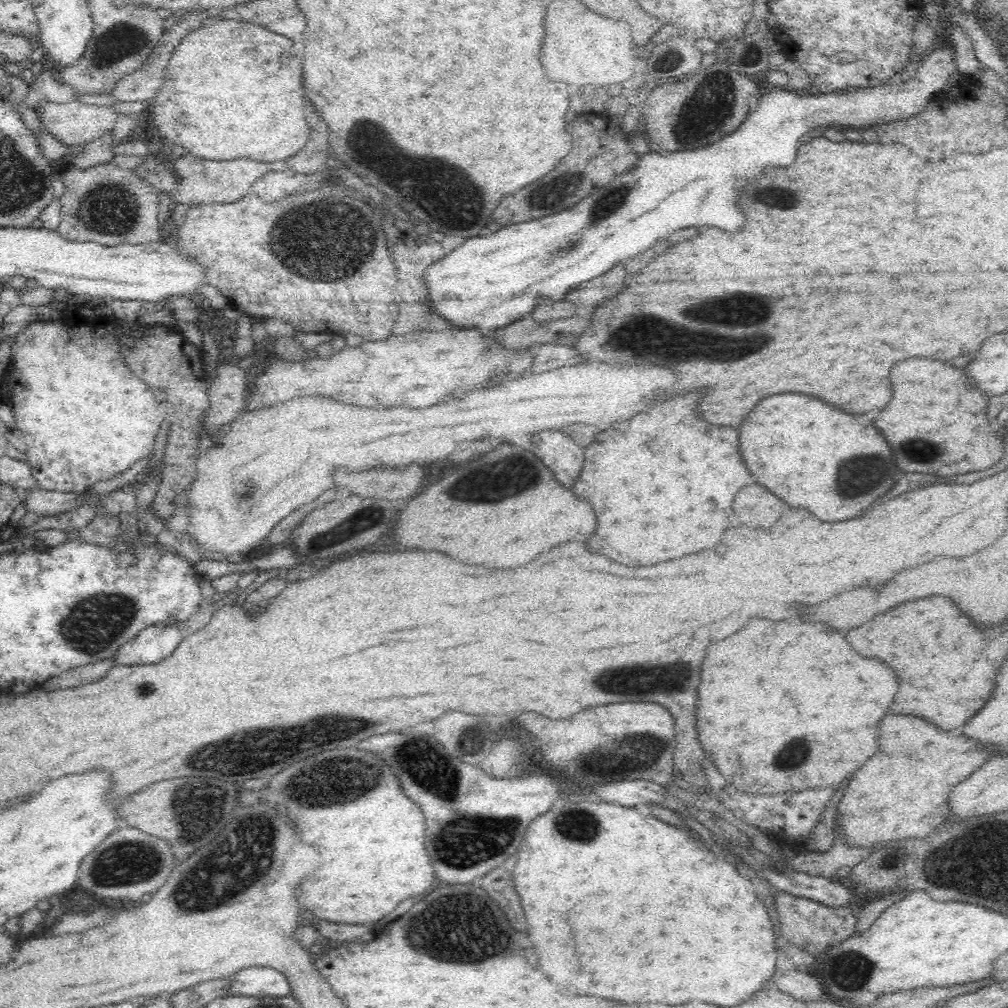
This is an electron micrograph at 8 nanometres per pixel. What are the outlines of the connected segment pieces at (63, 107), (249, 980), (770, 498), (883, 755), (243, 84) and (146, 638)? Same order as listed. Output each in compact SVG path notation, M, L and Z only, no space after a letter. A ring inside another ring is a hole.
M78 100L67 103L45 101L39 105L37 114L42 124L42 130L51 133L57 140L69 147L72 144L85 146L102 134L110 132L114 128L118 116L118 113L112 107L86 104Z
M250 966L240 970L233 976L234 982L230 982L230 988L224 995L242 995L251 997L276 997L282 998L290 995L290 983L282 972L266 966Z
M760 484L742 488L734 500L734 512L742 524L752 528L770 528L782 516L784 502Z
M888 714L880 722L880 750L852 778L846 796L838 806L840 816L835 835L840 833L852 846L872 847L883 842L903 842L928 836L948 816L950 792L958 782L974 774L992 752L980 750L976 740L964 734L938 730L910 714Z
M220 20L209 24L214 26L203 26L196 29L196 32L188 34L180 46L174 50L172 60L166 68L166 76L164 76L163 85L160 87L158 94L150 100L151 109L149 115L153 120L156 128L160 130L163 138L170 140L172 144L184 146L186 151L206 160L213 161L229 161L236 158L252 158L252 160L260 162L276 162L284 160L288 156L294 156L298 150L304 148L304 144L308 142L308 122L306 122L306 112L304 112L304 100L298 92L302 92L302 64L294 58L292 54L292 40L282 36L282 34L274 34L262 26L254 26L248 22L236 22L236 20Z
M168 622L145 628L130 642L118 648L116 664L134 666L134 664L156 664L162 658L168 658L176 646L184 640L177 623Z

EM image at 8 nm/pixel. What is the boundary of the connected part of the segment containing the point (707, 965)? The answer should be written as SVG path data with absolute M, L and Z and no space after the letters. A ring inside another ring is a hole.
M589 798L580 799L582 802L566 802L562 806L566 808L560 808L560 810L546 811L546 814L542 814L540 818L536 818L528 830L526 830L526 836L524 836L524 842L520 846L520 852L518 852L518 864L516 864L516 870L514 870L514 884L516 884L516 890L522 898L522 906L524 906L524 912L526 912L526 918L528 918L528 934L530 934L530 942L536 946L536 952L540 956L540 964L542 964L542 970L546 972L548 978L556 980L558 984L570 988L570 990L576 990L576 994L590 994L590 996L600 996L600 998L608 998L608 1000L620 1000L620 1002L634 1002L634 1004L642 1004L642 1002L664 1002L664 1004L686 1004L686 1002L694 1002L694 1000L700 1000L700 1002L710 1002L710 1004L718 1004L718 1006L736 1006L736 1004L742 1004L746 1000L750 1000L772 976L774 976L774 970L776 970L776 931L777 925L771 920L768 909L764 906L762 898L759 897L756 882L751 878L742 876L740 872L730 862L726 862L724 858L716 856L714 852L710 852L700 840L699 836L692 836L690 830L675 825L666 824L662 820L653 817L652 814L644 816L636 810L634 807L621 806L615 803L606 803L592 799L592 802L588 802Z

